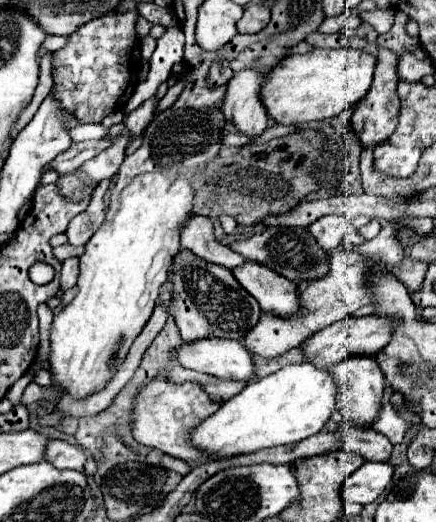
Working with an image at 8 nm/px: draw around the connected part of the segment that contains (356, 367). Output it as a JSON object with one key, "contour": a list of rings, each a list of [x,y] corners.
{"contour":[[[349,358],[343,360],[341,364],[335,364],[329,368],[331,374],[337,380],[337,388],[339,388],[339,412],[345,420],[347,426],[371,426],[379,412],[381,412],[381,400],[383,400],[383,392],[385,392],[385,378],[383,372],[379,370],[379,364],[373,358]]]}

